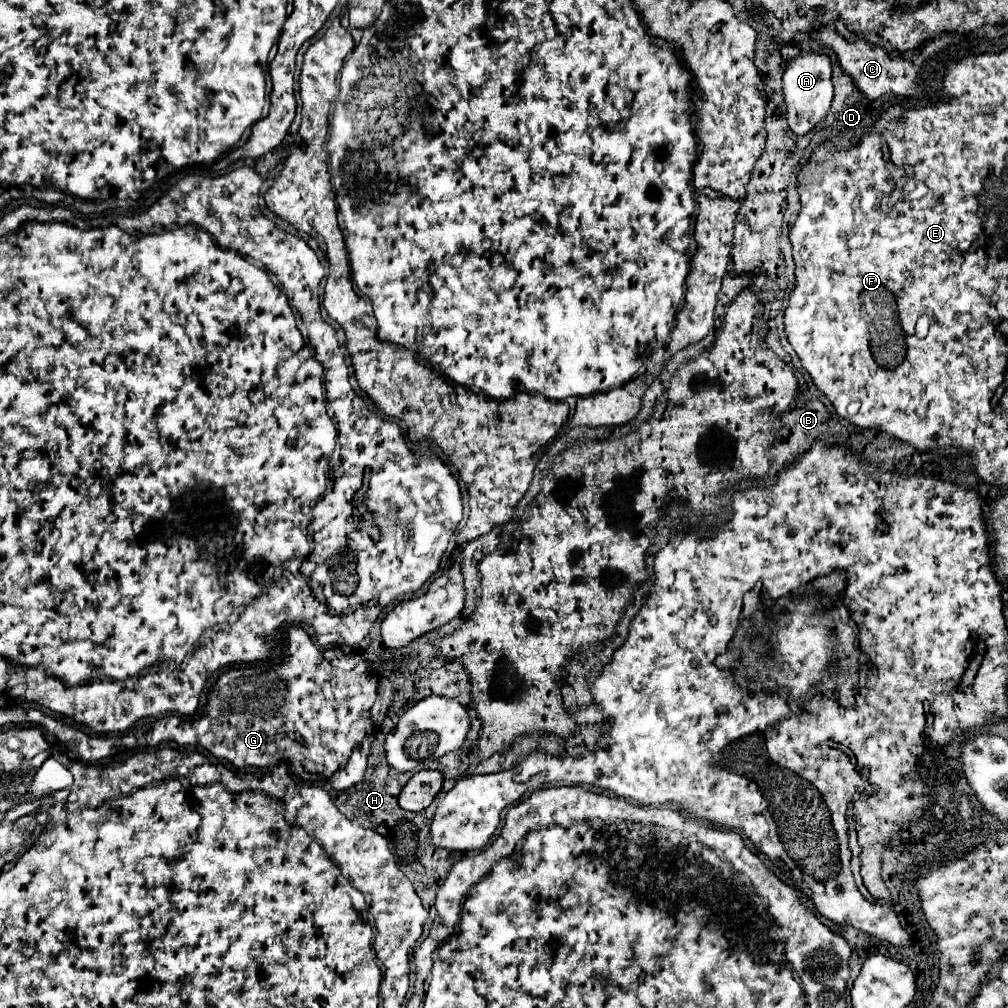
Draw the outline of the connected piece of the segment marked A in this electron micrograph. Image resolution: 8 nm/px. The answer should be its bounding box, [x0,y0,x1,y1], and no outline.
[782,53,832,135]

